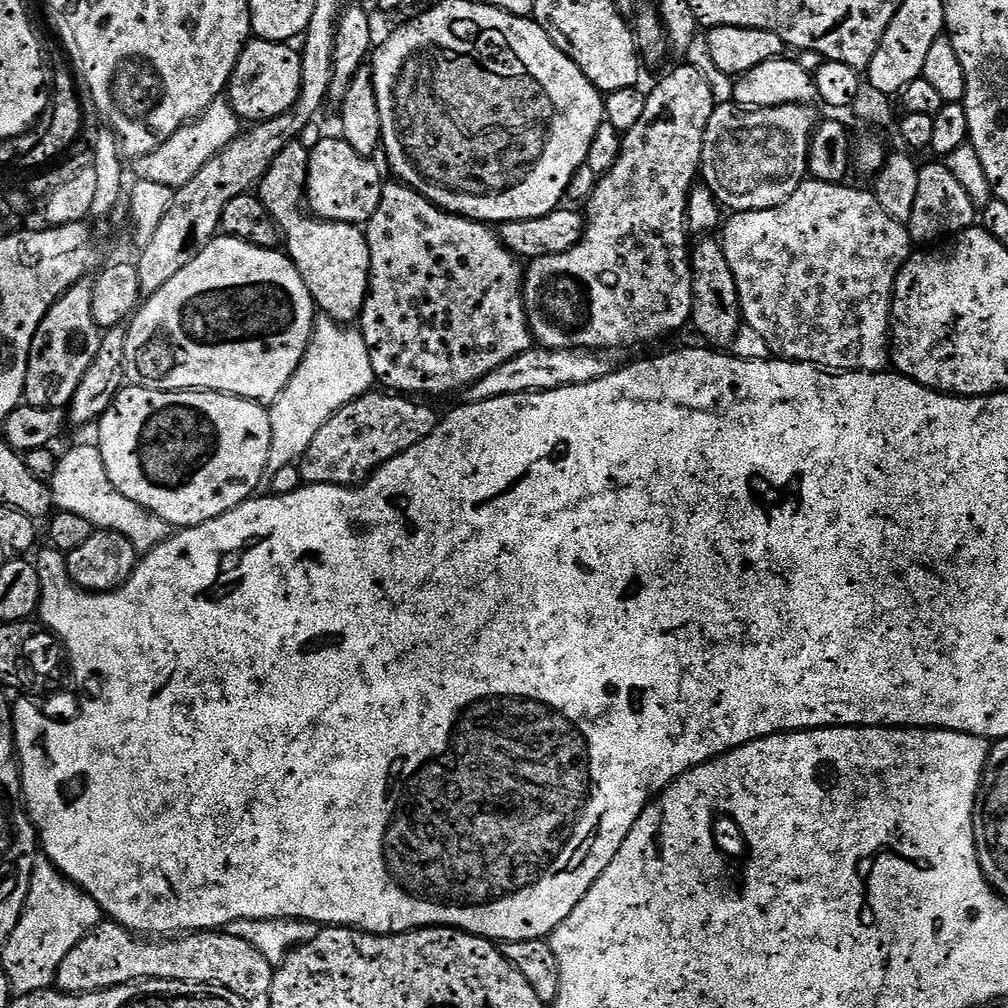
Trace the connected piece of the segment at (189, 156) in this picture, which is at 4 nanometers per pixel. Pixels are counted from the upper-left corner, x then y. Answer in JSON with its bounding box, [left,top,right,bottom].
[139,99,242,190]

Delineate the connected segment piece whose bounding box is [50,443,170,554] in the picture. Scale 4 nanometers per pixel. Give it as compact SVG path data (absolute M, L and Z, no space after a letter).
M95 443L80 444L77 448L70 449L64 457L61 455L57 459L56 468L52 471L50 487L53 505L59 511L78 514L80 518L86 518L92 523L93 529L122 534L136 547L137 553L143 554L152 551L154 546L158 546L170 535L170 526L164 519L160 516L155 516L153 512L147 512L145 508L138 506L138 502L126 498L126 494L122 494L114 486L114 482L110 480L110 474L104 465L100 449Z

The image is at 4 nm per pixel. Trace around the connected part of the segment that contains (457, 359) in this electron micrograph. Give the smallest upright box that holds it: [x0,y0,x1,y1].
[358,183,534,396]

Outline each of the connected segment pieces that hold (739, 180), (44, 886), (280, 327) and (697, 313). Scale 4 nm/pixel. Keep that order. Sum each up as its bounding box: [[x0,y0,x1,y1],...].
[[702,102,814,208],[2,859,101,996],[124,234,317,402],[690,238,742,350]]

